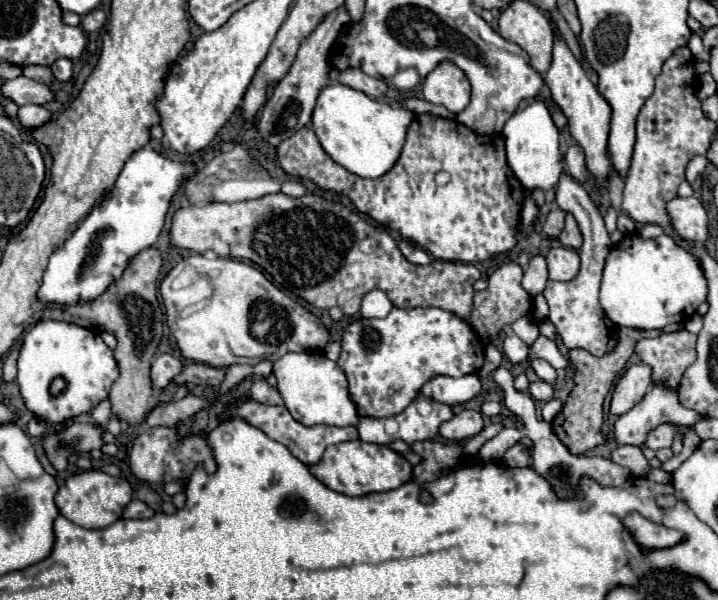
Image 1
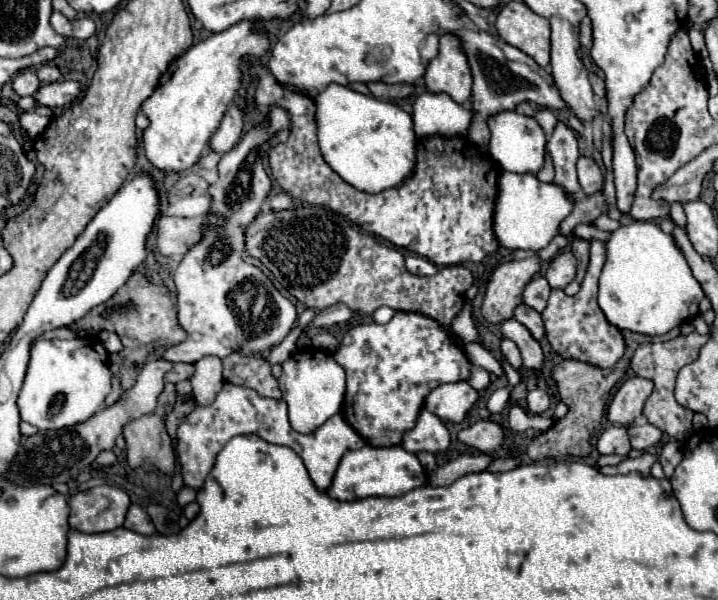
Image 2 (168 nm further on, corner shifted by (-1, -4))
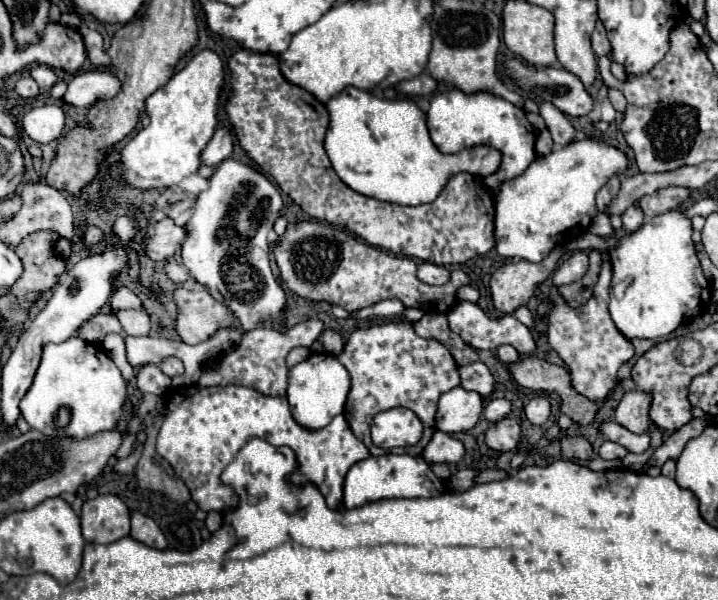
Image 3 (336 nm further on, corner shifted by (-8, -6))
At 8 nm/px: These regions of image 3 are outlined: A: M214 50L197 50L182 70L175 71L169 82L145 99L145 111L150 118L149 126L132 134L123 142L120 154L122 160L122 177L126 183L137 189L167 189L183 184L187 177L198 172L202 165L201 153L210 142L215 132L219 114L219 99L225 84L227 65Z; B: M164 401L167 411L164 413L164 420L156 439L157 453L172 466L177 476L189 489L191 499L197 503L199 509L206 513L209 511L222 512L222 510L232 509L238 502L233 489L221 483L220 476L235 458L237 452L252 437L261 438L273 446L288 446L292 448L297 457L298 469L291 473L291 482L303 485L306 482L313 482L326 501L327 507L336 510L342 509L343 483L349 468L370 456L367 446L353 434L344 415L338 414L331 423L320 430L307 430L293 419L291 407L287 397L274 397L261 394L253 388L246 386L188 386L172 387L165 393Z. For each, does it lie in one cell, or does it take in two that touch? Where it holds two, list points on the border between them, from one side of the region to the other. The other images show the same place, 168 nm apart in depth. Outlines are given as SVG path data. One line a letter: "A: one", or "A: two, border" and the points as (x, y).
A: one
B: one

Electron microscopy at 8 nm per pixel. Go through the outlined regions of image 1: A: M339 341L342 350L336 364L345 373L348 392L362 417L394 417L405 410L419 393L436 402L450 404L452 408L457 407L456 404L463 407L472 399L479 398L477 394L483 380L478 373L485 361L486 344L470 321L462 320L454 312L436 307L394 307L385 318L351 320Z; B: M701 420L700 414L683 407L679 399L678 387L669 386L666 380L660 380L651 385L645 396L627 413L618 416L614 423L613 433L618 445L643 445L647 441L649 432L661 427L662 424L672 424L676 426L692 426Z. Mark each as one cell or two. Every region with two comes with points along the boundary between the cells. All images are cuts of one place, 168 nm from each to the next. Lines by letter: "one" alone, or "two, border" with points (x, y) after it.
A: two, border (477, 373), (466, 373), (459, 376), (434, 375), (420, 388), (420, 392)
B: one

